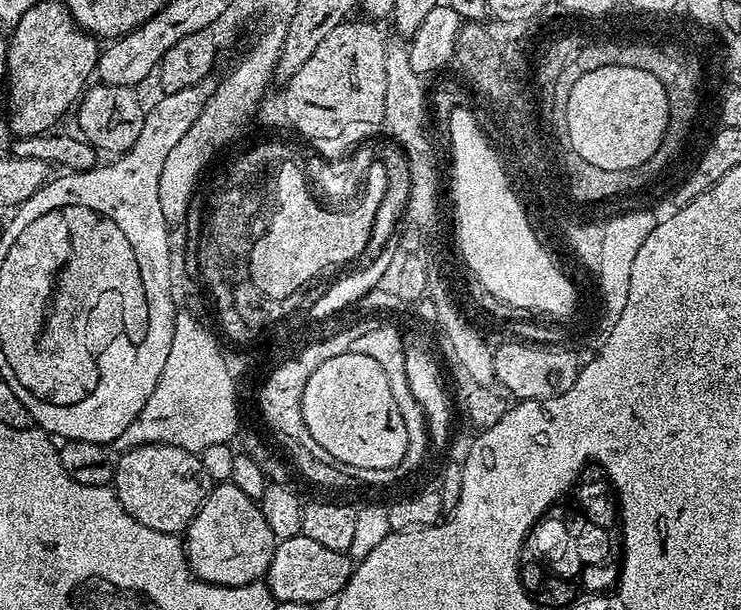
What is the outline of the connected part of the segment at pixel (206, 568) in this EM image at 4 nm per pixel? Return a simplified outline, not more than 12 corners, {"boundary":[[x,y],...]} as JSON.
{"boundary":[[220,482],[183,546],[199,580],[257,583],[277,543],[259,503]]}

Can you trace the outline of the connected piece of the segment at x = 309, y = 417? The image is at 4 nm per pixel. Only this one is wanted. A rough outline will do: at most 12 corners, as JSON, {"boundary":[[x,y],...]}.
{"boundary":[[348,351],[310,374],[310,434],[361,470],[403,465],[390,382]]}

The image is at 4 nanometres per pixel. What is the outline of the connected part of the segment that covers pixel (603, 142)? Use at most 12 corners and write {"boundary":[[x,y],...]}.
{"boundary":[[646,70],[579,78],[568,123],[582,158],[630,170],[668,126]]}

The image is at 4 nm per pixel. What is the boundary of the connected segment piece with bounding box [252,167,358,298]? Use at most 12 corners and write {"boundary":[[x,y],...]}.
{"boundary":[[284,167],[283,209],[252,257],[282,298],[350,261],[352,211],[323,206],[305,169]]}

